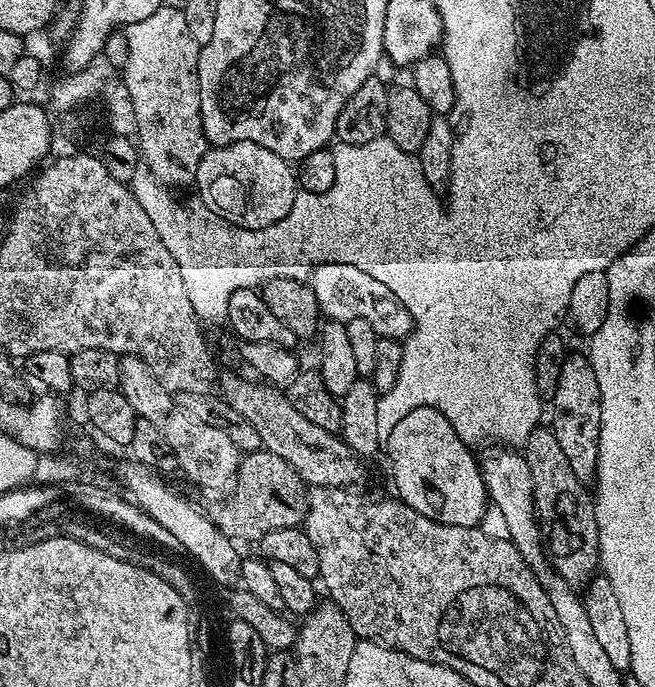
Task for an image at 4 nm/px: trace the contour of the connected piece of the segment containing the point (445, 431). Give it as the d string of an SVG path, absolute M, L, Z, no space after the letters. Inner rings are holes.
M415 408L390 430L386 437L386 452L392 463L392 480L396 483L395 495L409 504L418 514L436 521L437 524L465 524L467 528L477 527L483 521L486 507L484 474L478 460L472 457L473 449L450 426L441 412L433 408Z

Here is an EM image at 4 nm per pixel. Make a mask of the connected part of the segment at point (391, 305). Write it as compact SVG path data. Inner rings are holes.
M323 262L317 263L313 268L316 269L312 272L310 287L317 307L328 320L347 322L366 318L366 322L370 322L370 326L374 326L377 337L385 340L403 341L412 331L413 323L406 306L402 306L402 302L398 298L394 298L390 286L378 282L378 278L370 278L370 274L366 274L366 270L358 270L358 266L353 264L326 264Z

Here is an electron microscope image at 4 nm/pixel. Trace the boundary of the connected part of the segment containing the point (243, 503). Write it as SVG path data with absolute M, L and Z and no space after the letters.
M255 451L241 459L234 473L236 489L214 515L216 529L236 542L259 541L270 530L297 527L304 518L306 492L297 473L278 454Z

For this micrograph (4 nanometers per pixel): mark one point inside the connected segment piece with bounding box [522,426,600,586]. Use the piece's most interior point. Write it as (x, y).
(566, 508)

